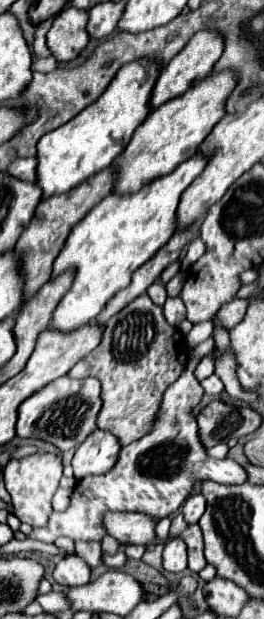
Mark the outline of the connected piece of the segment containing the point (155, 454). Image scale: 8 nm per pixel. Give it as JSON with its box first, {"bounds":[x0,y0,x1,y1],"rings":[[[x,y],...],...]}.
{"bounds":[27,357,247,543],"rings":[[[189,357],[181,377],[165,391],[155,429],[147,437],[125,445],[117,465],[111,471],[97,477],[83,477],[71,495],[69,507],[65,511],[53,511],[49,523],[45,527],[33,529],[27,535],[29,539],[53,543],[57,537],[65,535],[69,539],[99,541],[105,537],[101,517],[107,509],[133,511],[153,519],[163,519],[177,511],[177,507],[189,497],[191,489],[187,487],[193,487],[195,481],[211,479],[223,485],[241,485],[247,481],[247,471],[237,461],[211,459],[199,441],[197,423],[193,417],[193,407],[203,397],[203,387],[193,375],[199,361],[199,357]]]}

